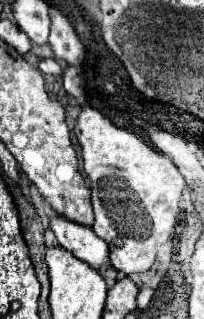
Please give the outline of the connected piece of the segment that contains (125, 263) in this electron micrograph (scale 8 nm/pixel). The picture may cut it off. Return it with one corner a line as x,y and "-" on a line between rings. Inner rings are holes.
83,106
75,134
81,144
83,170
91,180
91,200
95,210
93,232
109,244
115,270
125,274
149,270
157,256
157,246
169,240
177,214
181,212
179,202
185,188
183,176
165,154
153,150
137,134
117,128
91,106

